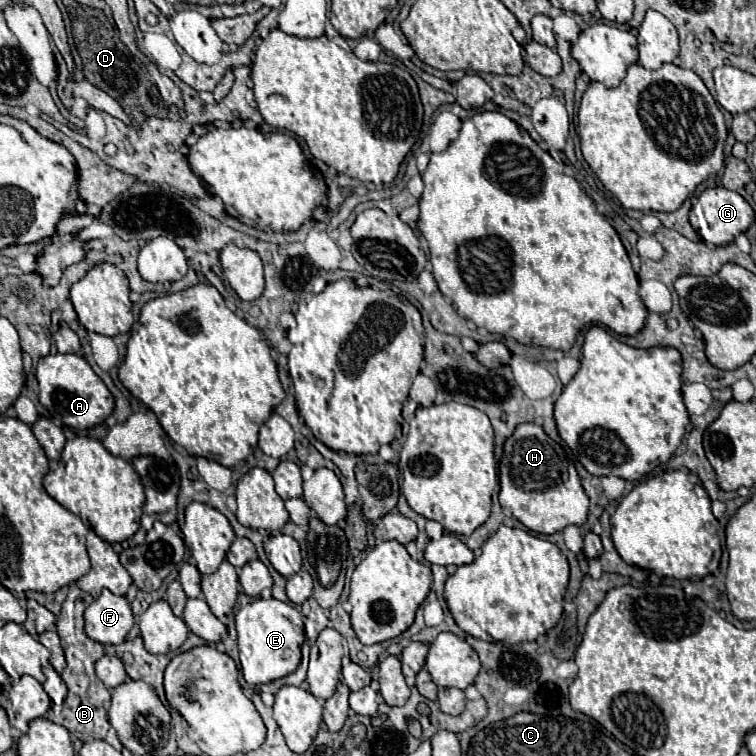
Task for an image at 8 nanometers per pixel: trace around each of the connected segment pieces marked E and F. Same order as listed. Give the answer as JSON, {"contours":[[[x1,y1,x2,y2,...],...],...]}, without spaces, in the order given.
{"contours":[[[275,597,257,599,241,607,235,615,235,625,239,633,239,657,243,677,251,685,263,685,293,673,301,663,303,645,303,615,297,607,283,603]],[[103,589,101,595,85,609,85,633,101,645,119,645,133,627,131,605,125,597]]]}

